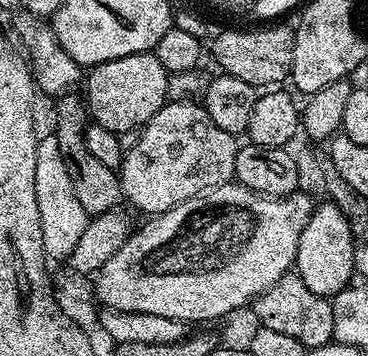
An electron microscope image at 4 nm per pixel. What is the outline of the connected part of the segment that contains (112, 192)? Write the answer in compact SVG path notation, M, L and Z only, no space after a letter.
M68 91L58 98L55 105L55 129L53 135L57 139L57 147L61 151L61 159L69 171L69 183L73 183L73 195L77 195L77 203L86 211L88 218L102 213L110 213L123 197L123 188L119 185L119 175L116 170L105 167L105 163L91 154L85 147L85 135L89 124L89 114L86 100L78 97L78 92Z

